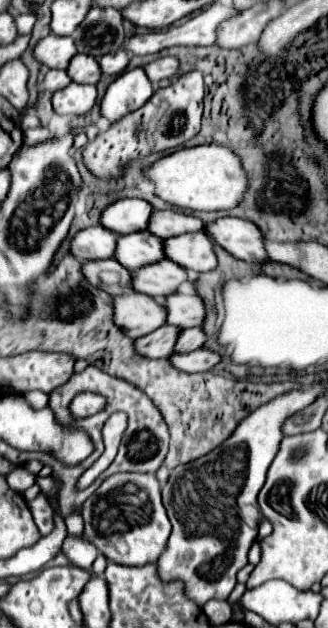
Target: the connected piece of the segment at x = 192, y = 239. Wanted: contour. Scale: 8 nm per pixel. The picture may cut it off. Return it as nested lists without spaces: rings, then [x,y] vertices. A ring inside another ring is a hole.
[[[206,231],[170,237],[166,241],[166,255],[184,269],[192,269],[198,273],[212,271],[218,265],[214,253],[214,241]]]

